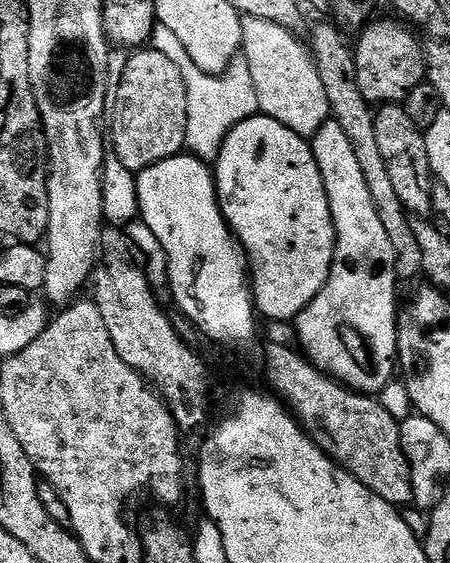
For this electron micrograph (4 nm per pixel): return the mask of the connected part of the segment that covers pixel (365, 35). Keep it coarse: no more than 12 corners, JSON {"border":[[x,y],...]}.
{"border":[[368,23],[354,45],[370,105],[426,81],[425,48],[402,23]]}

